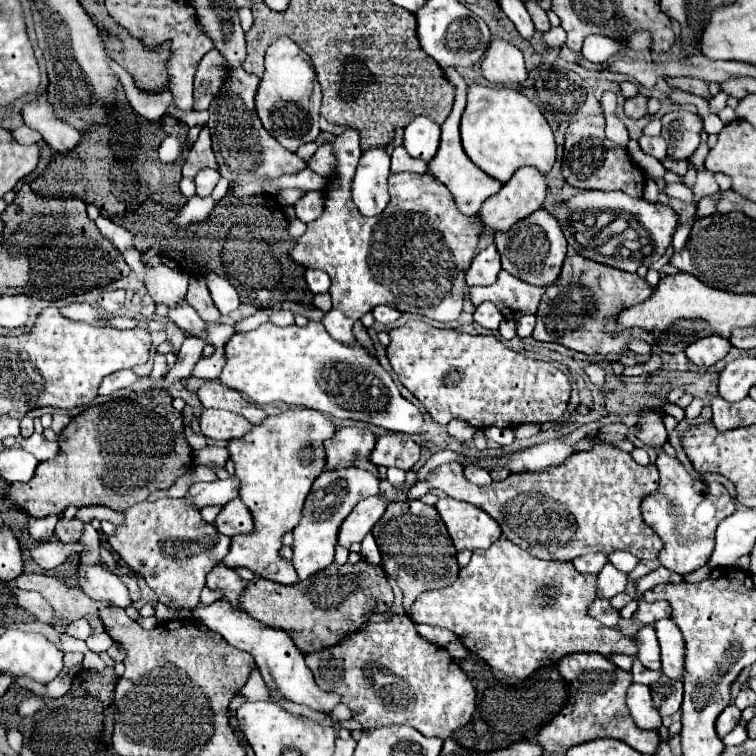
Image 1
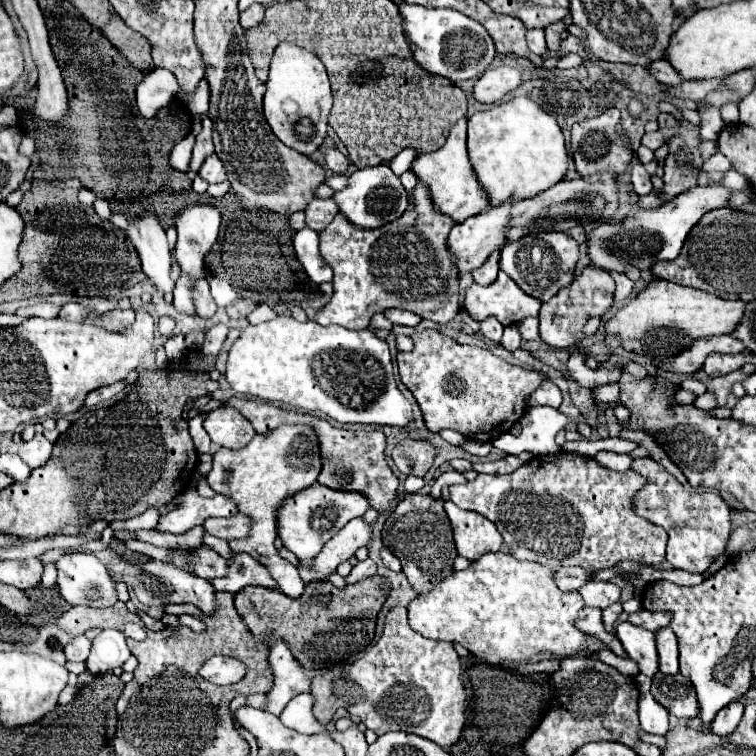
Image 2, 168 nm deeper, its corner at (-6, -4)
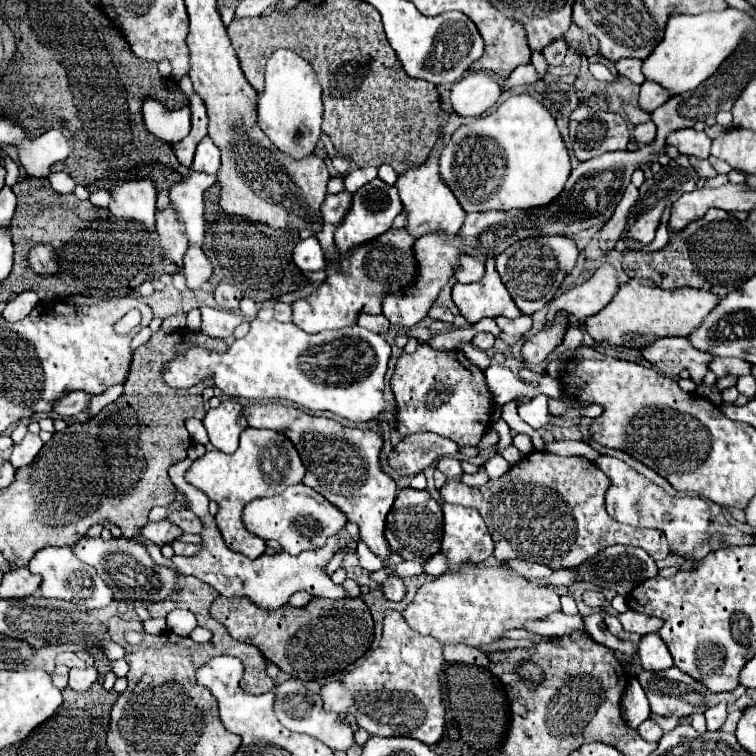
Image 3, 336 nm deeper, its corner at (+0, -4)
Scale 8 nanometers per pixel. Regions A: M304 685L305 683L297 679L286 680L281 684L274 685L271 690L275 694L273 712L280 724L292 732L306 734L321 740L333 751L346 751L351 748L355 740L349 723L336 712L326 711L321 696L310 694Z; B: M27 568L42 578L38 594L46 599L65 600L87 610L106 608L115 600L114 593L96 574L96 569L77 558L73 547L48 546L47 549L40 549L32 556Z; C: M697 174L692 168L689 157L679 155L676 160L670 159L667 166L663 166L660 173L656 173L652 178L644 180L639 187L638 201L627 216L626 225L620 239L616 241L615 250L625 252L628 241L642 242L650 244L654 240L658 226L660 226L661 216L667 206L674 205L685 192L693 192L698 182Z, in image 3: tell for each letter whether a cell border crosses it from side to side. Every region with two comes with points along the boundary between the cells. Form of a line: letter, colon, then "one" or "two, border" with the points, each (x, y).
A: one
B: one
C: one

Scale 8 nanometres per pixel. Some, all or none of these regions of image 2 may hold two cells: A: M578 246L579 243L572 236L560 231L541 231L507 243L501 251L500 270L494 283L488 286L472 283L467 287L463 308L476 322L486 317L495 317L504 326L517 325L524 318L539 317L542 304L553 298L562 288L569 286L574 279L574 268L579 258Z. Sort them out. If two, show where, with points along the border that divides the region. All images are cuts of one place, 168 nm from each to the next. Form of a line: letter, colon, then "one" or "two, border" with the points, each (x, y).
A: two, border (500, 270), (521, 288), (542, 303)

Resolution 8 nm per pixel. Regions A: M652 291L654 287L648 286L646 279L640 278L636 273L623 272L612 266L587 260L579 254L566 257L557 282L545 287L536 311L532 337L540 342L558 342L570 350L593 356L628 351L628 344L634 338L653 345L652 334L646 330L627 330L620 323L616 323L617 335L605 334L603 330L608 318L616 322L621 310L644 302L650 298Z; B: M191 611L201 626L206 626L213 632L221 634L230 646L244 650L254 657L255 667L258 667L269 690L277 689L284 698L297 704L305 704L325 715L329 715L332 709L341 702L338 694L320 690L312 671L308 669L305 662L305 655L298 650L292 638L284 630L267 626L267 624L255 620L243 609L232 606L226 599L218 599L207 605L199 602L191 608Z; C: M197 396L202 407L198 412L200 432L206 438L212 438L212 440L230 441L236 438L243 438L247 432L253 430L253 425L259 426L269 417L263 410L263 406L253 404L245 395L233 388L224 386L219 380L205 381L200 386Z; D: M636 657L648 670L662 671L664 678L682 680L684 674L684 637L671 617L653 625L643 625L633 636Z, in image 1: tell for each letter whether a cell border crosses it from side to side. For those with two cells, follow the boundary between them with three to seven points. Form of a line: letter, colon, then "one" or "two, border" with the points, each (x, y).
A: one
B: one
C: two, border (202, 408), (229, 409), (240, 413), (253, 424)
D: two, border (653, 625), (659, 645), (661, 670)

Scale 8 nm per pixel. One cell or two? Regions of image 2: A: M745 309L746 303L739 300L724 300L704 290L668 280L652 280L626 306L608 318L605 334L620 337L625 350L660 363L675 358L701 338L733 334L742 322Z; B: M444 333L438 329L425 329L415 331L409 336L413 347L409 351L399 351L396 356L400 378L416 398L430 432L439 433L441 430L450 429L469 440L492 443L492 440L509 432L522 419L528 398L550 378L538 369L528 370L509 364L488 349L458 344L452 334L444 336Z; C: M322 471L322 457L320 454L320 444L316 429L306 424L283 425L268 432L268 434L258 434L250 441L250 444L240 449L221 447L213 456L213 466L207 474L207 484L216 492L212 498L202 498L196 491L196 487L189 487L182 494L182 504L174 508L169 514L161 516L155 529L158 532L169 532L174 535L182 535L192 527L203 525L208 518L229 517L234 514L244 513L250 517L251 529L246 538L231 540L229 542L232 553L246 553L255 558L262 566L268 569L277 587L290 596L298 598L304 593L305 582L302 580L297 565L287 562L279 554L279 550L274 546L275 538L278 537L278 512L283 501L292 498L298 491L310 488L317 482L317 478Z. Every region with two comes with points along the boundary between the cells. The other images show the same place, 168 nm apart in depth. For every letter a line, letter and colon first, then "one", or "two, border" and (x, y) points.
A: one
B: one
C: two, border (216, 493), (223, 493), (229, 497), (235, 503), (239, 512)

